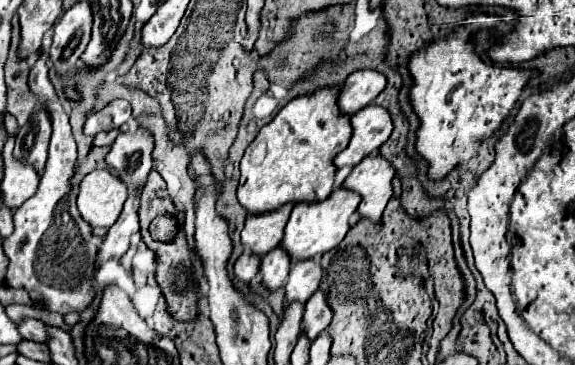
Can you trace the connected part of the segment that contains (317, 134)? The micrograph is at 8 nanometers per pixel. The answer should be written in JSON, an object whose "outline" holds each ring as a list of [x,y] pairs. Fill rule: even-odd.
{"outline":[[[323,87],[313,93],[305,93],[301,97],[291,99],[267,125],[263,125],[253,139],[253,143],[247,147],[243,159],[241,159],[241,181],[237,189],[239,203],[247,209],[247,213],[267,213],[275,211],[285,203],[299,203],[299,201],[323,201],[333,191],[333,179],[335,179],[335,155],[343,151],[351,139],[351,123],[349,115],[341,113],[337,105],[339,87]]]}

